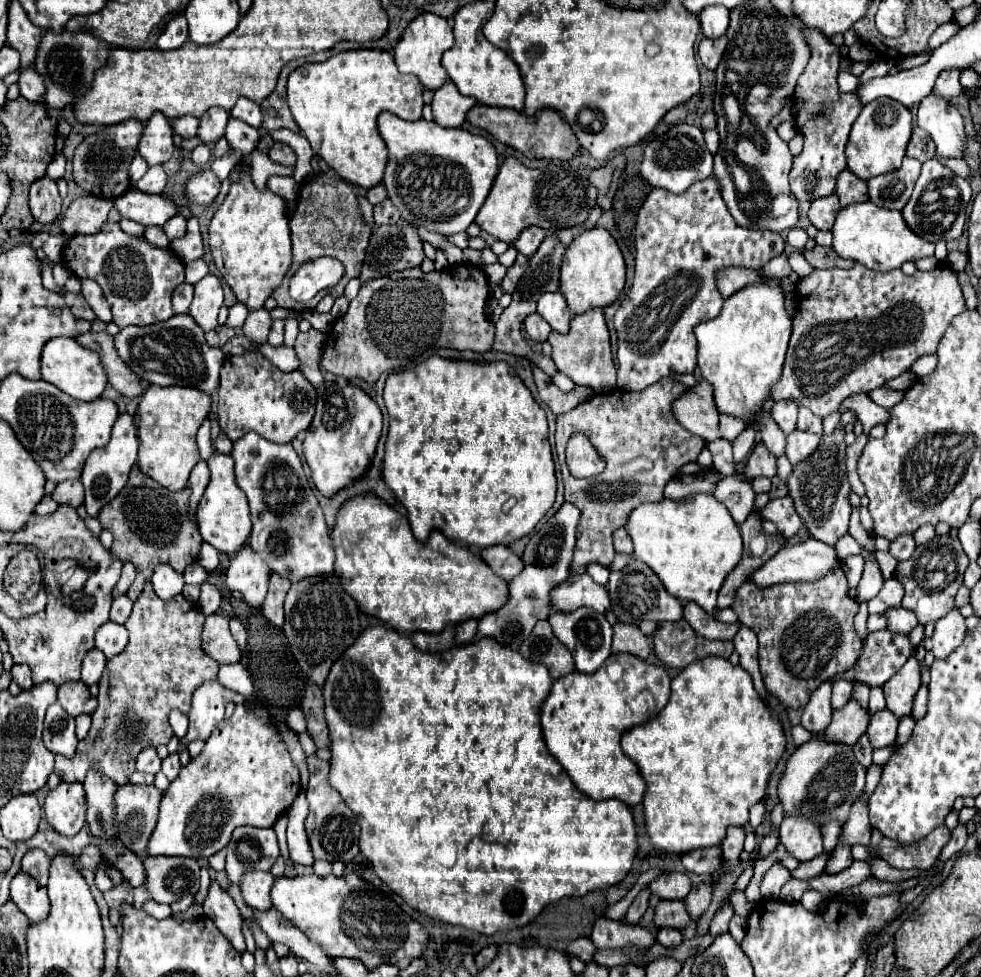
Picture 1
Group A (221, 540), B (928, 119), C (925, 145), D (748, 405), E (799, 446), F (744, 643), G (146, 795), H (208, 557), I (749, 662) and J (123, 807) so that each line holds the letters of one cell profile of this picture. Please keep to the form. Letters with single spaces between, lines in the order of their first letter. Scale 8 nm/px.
A
B
C
D
E
F I
G J
H

